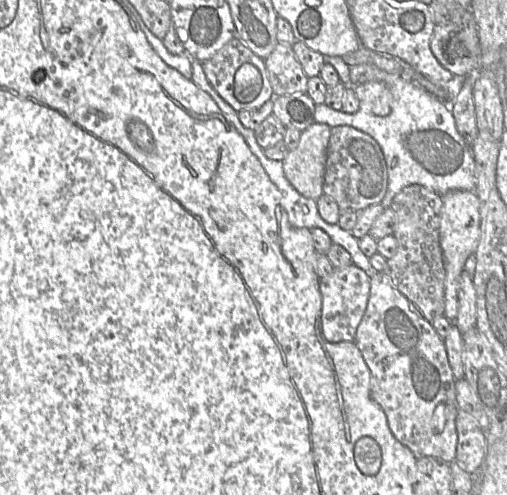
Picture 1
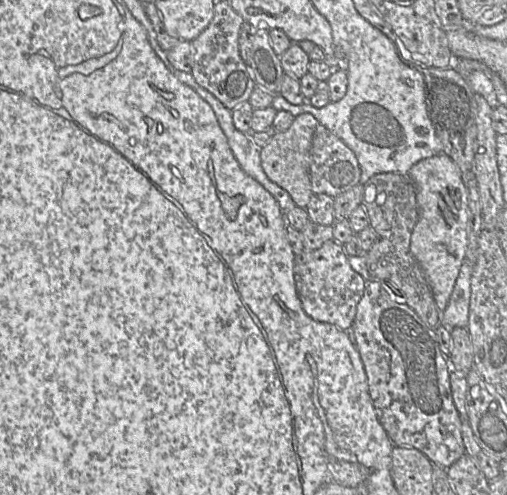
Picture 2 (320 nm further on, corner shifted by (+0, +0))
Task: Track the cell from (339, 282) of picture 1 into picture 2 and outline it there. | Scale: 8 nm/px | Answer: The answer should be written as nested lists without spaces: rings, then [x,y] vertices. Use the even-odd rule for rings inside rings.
[[[330,240],[318,249],[304,250],[294,257],[293,275],[307,315],[316,321],[334,324],[343,331],[351,330],[367,282],[351,268],[343,244]]]

